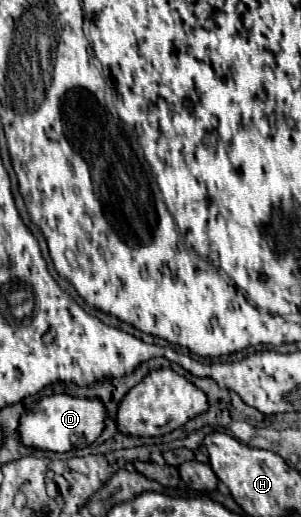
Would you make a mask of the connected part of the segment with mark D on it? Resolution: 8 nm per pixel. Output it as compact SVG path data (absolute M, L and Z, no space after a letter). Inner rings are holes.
M57 393L43 397L29 409L29 413L23 413L19 425L21 443L55 453L85 449L97 441L99 433L103 433L105 419L107 407L103 405L103 401L99 401L99 397L73 397L67 393Z

